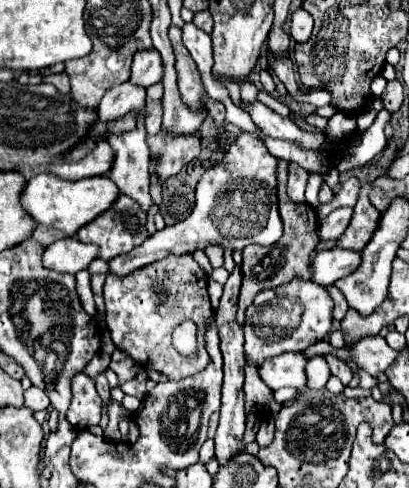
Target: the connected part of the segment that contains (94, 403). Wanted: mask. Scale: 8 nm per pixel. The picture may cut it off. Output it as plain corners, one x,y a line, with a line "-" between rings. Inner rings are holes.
81,371
81,373
77,373
77,377
73,377
71,389
73,389
73,401
67,411
69,423
77,431
81,431
89,425
97,425
101,419
103,401
95,389
95,381

